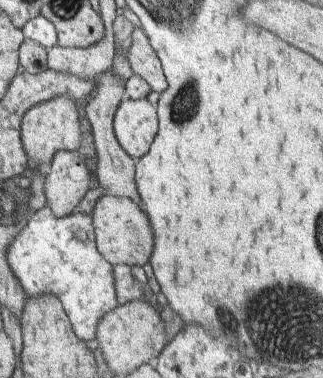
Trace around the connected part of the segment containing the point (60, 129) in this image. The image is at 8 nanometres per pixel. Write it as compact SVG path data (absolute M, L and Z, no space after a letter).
M56 96L28 109L21 122L21 138L29 166L50 166L58 151L80 148L80 116L76 100L70 96Z

